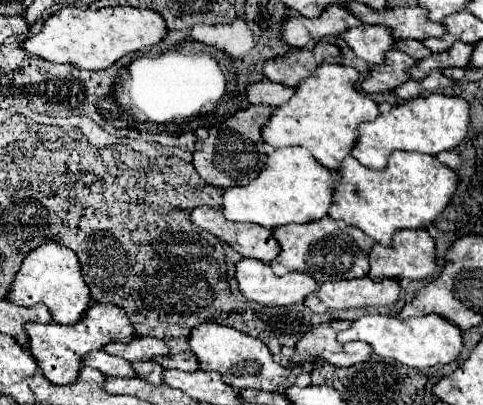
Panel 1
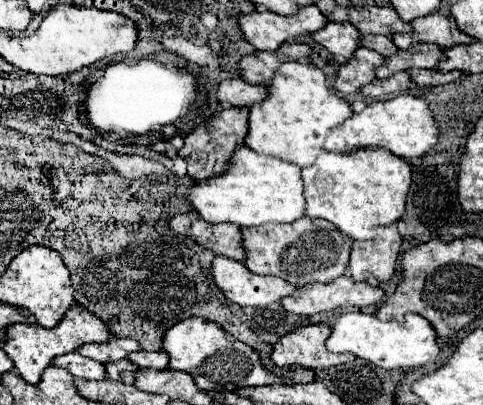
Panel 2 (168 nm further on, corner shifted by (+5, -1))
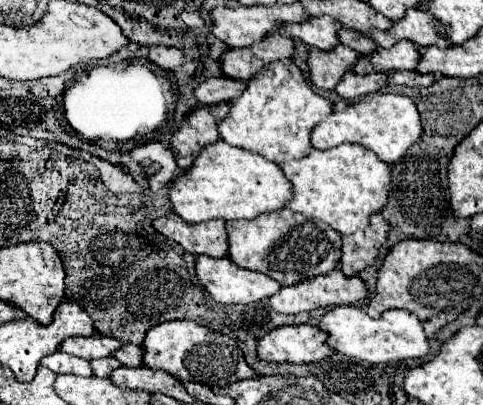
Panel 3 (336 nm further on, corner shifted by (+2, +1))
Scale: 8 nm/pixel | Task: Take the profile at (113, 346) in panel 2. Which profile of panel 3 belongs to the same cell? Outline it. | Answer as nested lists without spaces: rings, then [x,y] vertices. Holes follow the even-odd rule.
[[[91,335],[91,337],[75,337],[75,339],[67,339],[61,345],[61,351],[75,355],[75,357],[83,357],[87,361],[99,359],[99,357],[111,357],[117,349],[121,349],[123,343],[115,337],[107,337],[107,335]]]

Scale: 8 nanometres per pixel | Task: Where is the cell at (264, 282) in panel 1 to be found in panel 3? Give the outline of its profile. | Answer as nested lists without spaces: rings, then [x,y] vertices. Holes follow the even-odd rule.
[[[199,255],[195,269],[197,269],[197,277],[199,277],[201,285],[211,293],[211,297],[217,303],[225,303],[225,305],[233,305],[233,303],[241,303],[241,305],[257,303],[261,299],[267,299],[267,297],[275,295],[281,289],[281,285],[275,279],[265,277],[263,273],[241,269],[229,257],[213,259],[213,257],[207,257],[207,255]]]

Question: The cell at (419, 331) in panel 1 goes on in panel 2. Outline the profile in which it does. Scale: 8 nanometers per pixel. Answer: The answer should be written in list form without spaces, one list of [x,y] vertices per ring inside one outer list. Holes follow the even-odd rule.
[[[350,311],[336,317],[336,323],[332,325],[332,335],[326,341],[326,349],[332,353],[352,353],[382,369],[408,369],[416,365],[420,367],[428,361],[434,361],[440,353],[440,347],[436,343],[436,331],[424,317],[416,313],[406,313],[400,321],[384,323],[374,315],[360,311]]]

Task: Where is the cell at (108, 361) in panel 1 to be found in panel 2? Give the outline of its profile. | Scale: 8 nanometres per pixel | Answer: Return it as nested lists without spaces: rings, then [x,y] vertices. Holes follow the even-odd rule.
[[[76,351],[56,357],[52,361],[52,365],[68,369],[74,377],[80,377],[80,379],[104,379],[106,377],[106,371],[104,371],[102,363],[98,363],[94,359],[88,359],[88,357],[82,357]]]

